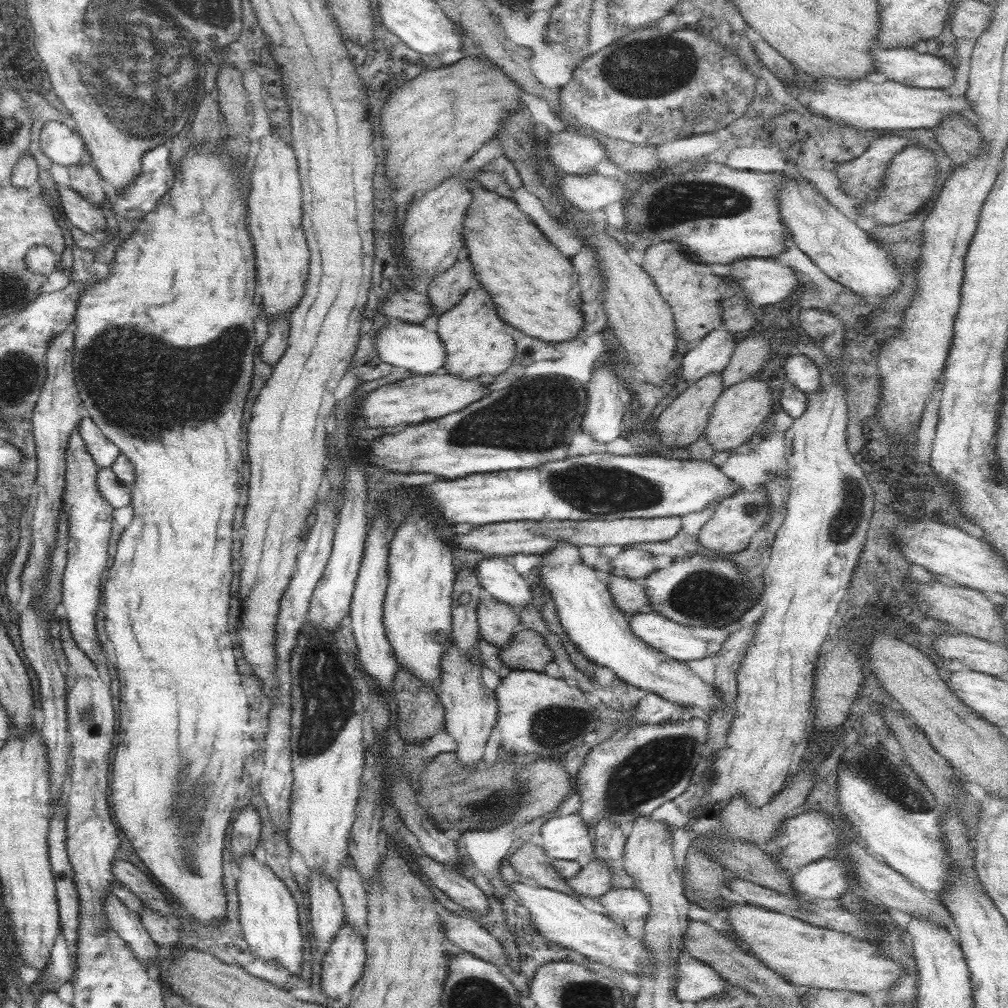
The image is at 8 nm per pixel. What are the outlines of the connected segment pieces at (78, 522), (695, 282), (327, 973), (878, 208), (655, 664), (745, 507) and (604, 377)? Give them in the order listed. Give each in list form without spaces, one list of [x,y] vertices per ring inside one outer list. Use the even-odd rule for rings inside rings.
[[[77,428],[67,439],[65,466],[65,486],[60,504],[68,516],[68,537],[66,563],[61,577],[59,609],[67,619],[71,640],[75,642],[75,646],[82,650],[91,662],[97,664],[93,650],[96,645],[99,645],[99,641],[96,638],[94,616],[99,606],[105,570],[109,566],[107,541],[113,509],[107,504],[105,498],[99,495],[95,484],[98,468],[87,454]]]
[[[658,242],[650,244],[644,250],[643,260],[640,267],[651,277],[658,293],[670,308],[676,338],[681,338],[684,344],[691,346],[700,341],[708,332],[715,328],[723,328],[727,332],[738,333],[745,332],[755,325],[753,313],[751,313],[746,305],[744,295],[733,293],[727,283],[723,281],[724,277],[713,275],[709,271],[707,264],[701,264],[693,260],[684,250],[673,242]]]
[[[343,918],[342,927],[327,945],[320,963],[321,994],[338,1005],[341,994],[349,991],[359,977],[365,953],[362,936],[359,936]]]
[[[883,136],[859,155],[835,168],[832,178],[847,198],[860,200],[855,207],[858,216],[873,218],[879,226],[900,223],[912,217],[916,210],[933,200],[937,164],[934,154],[926,148],[911,146],[905,138]]]
[[[557,541],[538,557],[538,578],[549,590],[561,628],[577,651],[591,663],[609,668],[619,680],[635,686],[639,693],[656,694],[704,718],[714,712],[718,692],[692,673],[685,662],[663,656],[631,632],[626,615],[615,608],[607,585],[597,579],[593,567],[579,558],[578,546]]]
[[[758,485],[753,492],[739,489],[735,494],[723,498],[713,508],[711,516],[703,523],[696,536],[698,545],[713,554],[731,554],[743,550],[751,536],[764,526],[769,508],[771,505],[762,485]]]
[[[605,364],[601,368],[595,368],[587,386],[587,404],[585,404],[583,420],[580,428],[584,434],[587,434],[591,440],[602,443],[615,440],[620,437],[622,427],[622,416],[627,412],[628,396],[627,392],[621,386],[617,379],[612,365]]]

